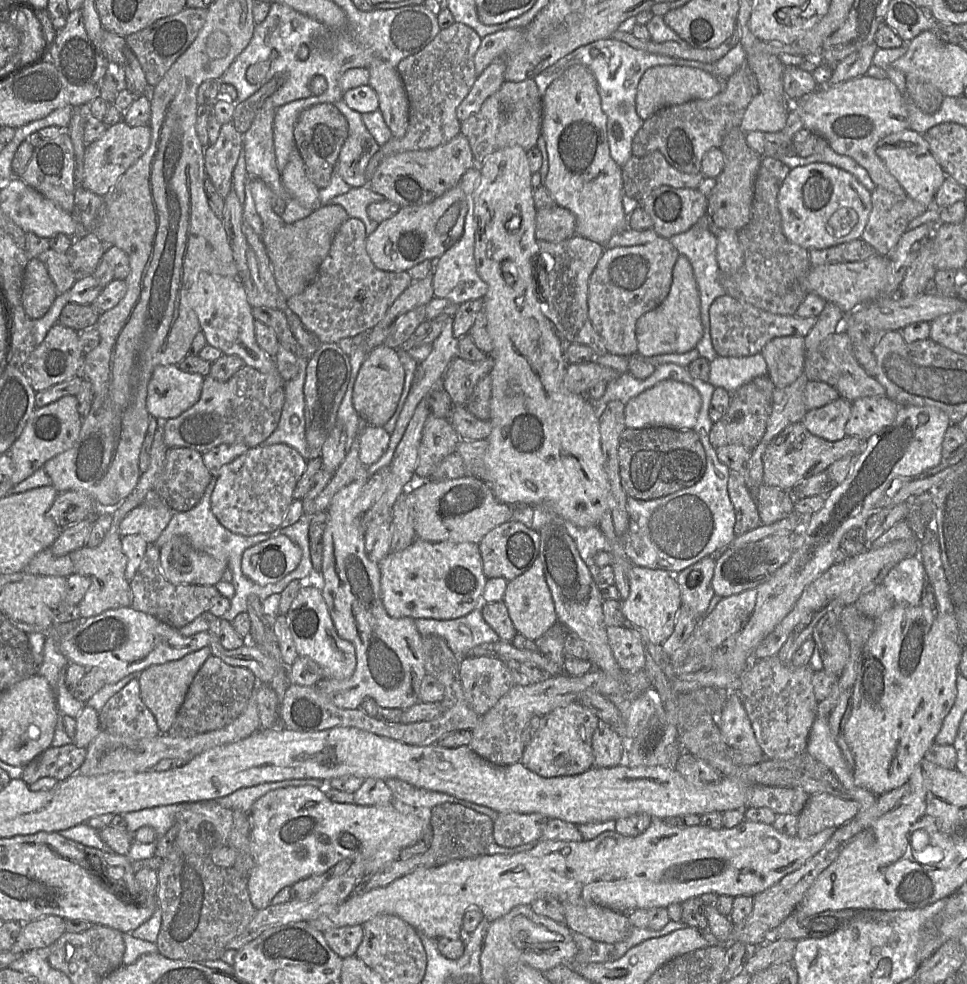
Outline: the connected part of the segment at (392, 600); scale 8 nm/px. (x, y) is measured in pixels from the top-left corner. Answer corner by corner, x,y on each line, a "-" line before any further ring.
415,539
404,550
390,552
379,564
384,608
392,618
451,620
482,604
487,582
478,544

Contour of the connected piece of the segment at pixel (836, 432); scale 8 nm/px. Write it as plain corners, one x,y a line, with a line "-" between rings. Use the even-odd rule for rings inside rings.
839,397
831,403
808,410
803,425
813,435
835,442
846,436
845,426
851,415
851,402

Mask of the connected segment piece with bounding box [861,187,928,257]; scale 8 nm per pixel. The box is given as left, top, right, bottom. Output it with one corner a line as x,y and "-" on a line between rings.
875,187
871,192
871,202
872,209
861,238
874,248
877,255
888,257
907,231
909,223
928,208
908,195
898,196
881,187

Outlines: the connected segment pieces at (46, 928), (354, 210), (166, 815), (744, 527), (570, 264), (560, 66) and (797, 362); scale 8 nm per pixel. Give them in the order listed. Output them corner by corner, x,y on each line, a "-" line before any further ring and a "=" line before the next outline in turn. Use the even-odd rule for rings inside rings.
46,916
23,924
10,950
12,953
25,953
33,949
46,948
66,932
65,920
59,916
=
364,185
351,187
348,192
335,196
327,204
341,205
349,217
360,219
365,225
366,234
369,235
376,230
379,223
368,216
367,207
371,203
384,200
386,198
383,195
374,192
369,185
=
178,803
126,813
126,830
133,835
141,827
149,826
155,830
159,840
175,824
182,805
183,803
=
730,470
727,489
735,511
735,536
762,525
755,498
737,472
=
577,235
561,242
538,241
535,247
535,279
545,316
565,344
586,345
595,356
608,352
588,317
588,286
604,250
602,245
=
612,37
596,40
576,48
557,62
534,77
540,94
545,93
547,87
565,70
575,64
585,65
594,74
601,106
607,116
607,139
612,159
622,168
632,157
632,141
637,131
642,127
643,120
636,111
636,94
639,82
645,71
657,65
676,65
676,59
670,56
649,53
635,49
627,43
-
619,124
622,137
617,139
613,134
613,126
=
776,337
764,346
761,353
767,364
768,376
776,388
789,386
804,373
804,337

